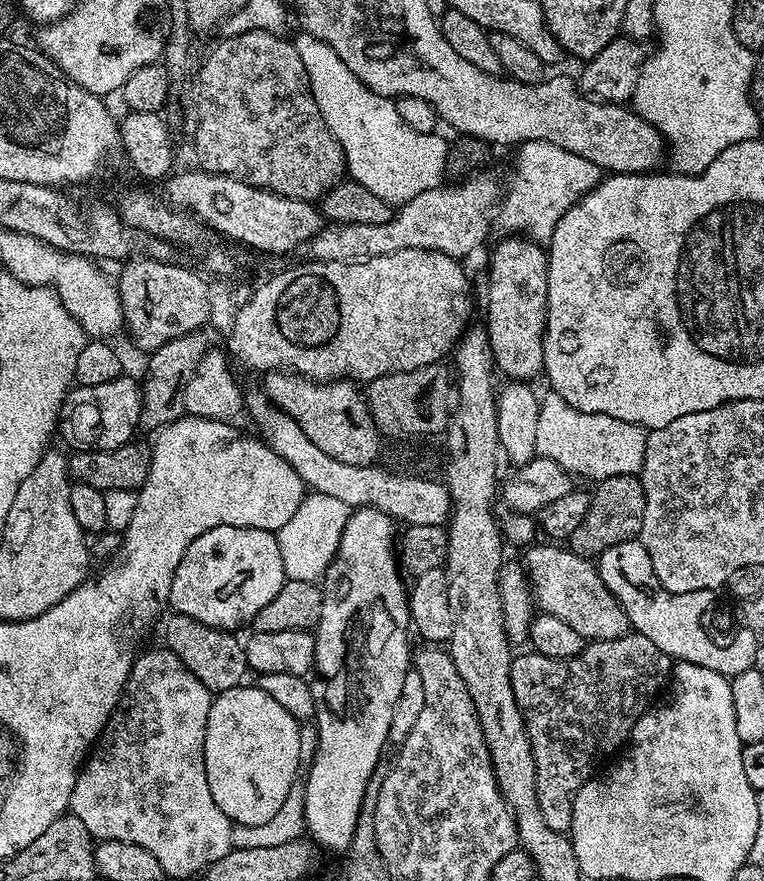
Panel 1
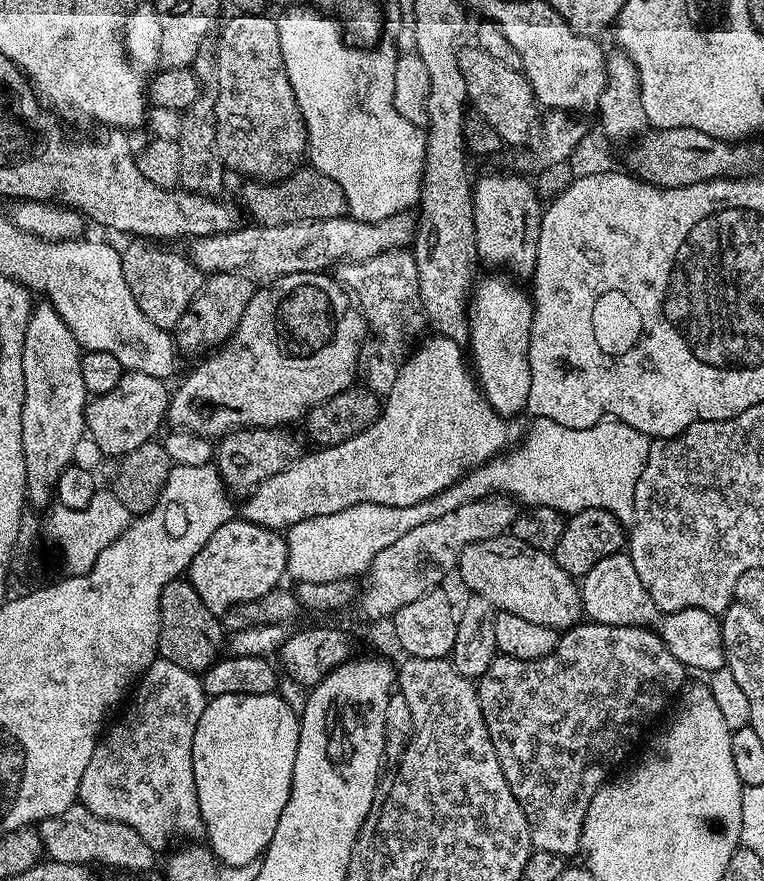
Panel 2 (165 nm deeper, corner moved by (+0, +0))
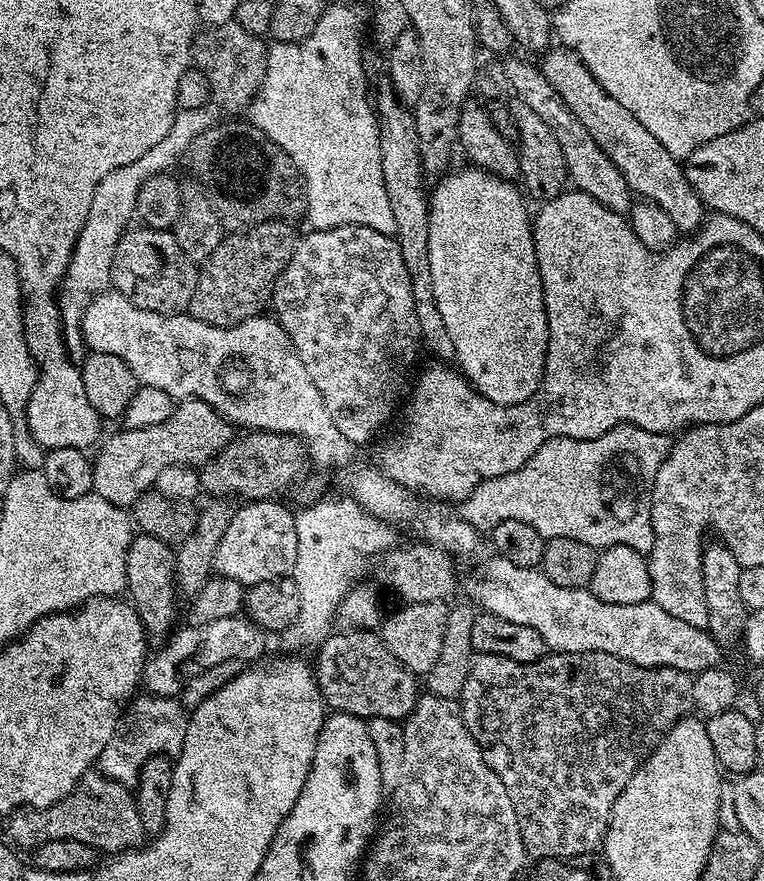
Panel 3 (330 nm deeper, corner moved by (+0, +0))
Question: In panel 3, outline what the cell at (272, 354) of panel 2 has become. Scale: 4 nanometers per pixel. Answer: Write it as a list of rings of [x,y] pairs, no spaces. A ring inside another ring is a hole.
[[[201,400],[177,403],[170,418],[166,418],[166,422],[158,422],[158,426],[124,428],[119,431],[108,441],[105,439],[99,445],[100,453],[95,453],[92,462],[92,492],[122,509],[135,504],[143,492],[149,491],[155,485],[158,474],[166,470],[166,466],[203,466],[214,459],[234,436],[233,425]]]

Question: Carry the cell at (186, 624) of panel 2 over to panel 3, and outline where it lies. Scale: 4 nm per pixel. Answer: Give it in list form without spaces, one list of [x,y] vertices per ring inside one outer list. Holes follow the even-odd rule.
[[[133,535],[126,558],[126,578],[128,579],[127,599],[136,607],[136,613],[140,616],[149,645],[153,649],[162,647],[168,642],[168,637],[172,635],[178,624],[176,621],[176,600],[178,601],[176,554],[173,545],[153,536]]]

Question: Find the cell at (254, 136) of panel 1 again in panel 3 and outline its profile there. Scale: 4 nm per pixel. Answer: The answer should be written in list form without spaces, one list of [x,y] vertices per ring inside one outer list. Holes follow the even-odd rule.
[[[235,22],[205,27],[193,39],[192,60],[208,80],[208,91],[213,101],[217,100],[232,112],[251,105],[266,74],[268,48],[264,42],[261,37],[250,34],[250,30],[242,30],[242,26]]]

